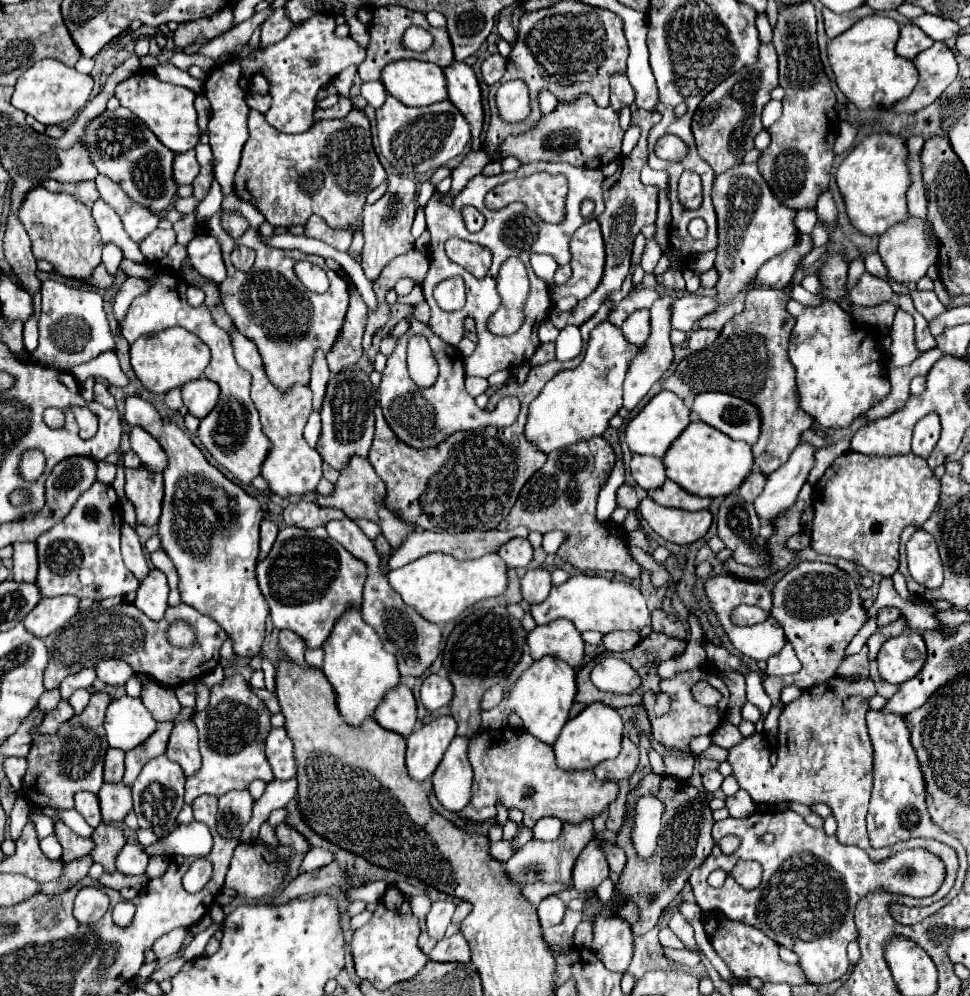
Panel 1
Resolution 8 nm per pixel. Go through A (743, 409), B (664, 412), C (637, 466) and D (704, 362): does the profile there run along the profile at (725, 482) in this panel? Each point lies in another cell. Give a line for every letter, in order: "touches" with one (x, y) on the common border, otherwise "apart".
A: touches (721, 431)
B: touches (677, 437)
C: touches (665, 468)
D: touches (752, 455)

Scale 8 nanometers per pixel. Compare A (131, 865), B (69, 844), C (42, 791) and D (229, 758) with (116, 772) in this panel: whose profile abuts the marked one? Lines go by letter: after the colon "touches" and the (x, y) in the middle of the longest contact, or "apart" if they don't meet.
A: apart
B: apart
C: touches (103, 765)
D: apart

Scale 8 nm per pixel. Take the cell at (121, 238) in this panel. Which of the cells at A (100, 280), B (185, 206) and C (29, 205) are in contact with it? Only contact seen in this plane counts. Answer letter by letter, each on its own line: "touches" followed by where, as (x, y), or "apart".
A: apart
B: apart
C: touches (96, 226)

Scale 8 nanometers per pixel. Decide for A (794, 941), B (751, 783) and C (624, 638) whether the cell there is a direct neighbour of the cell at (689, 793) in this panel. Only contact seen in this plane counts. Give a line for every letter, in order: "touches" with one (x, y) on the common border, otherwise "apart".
A: touches (709, 854)
B: apart
C: apart

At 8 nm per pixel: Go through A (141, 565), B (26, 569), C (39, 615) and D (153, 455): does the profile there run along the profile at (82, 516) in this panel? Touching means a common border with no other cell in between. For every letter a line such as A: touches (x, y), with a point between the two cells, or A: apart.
A: touches (122, 557)
B: touches (38, 560)
C: touches (62, 595)
D: apart

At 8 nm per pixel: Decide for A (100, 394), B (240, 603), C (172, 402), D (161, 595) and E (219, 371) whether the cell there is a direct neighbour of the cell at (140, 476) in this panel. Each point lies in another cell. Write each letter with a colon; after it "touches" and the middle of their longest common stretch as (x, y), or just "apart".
A: apart
B: touches (162, 499)
C: apart
D: apart
E: apart

